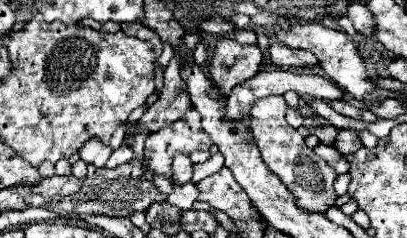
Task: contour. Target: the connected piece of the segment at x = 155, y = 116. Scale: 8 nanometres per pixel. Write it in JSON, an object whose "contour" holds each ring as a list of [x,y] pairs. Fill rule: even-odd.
{"contour":[[[172,59],[164,71],[164,87],[160,91],[160,99],[146,111],[140,119],[140,127],[148,127],[150,131],[158,131],[160,127],[168,127],[170,123],[184,117],[184,113],[192,107],[190,95],[186,95],[186,83],[178,75],[178,59]]]}

